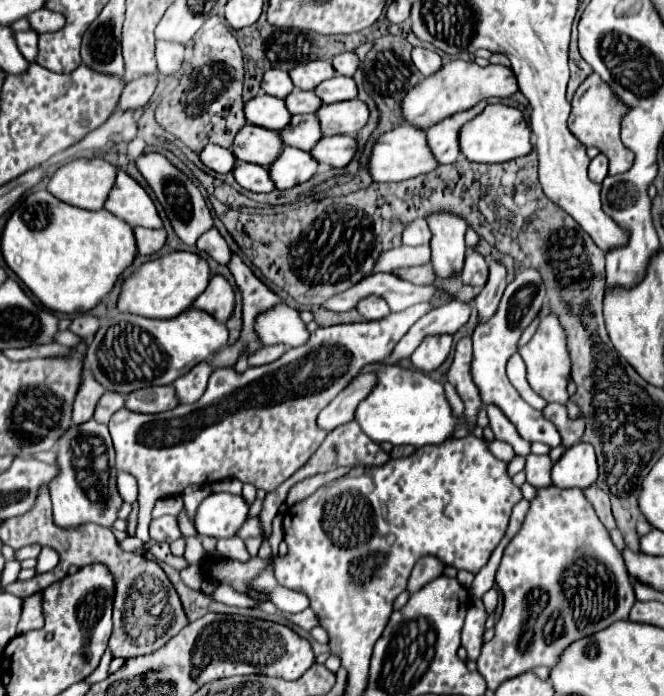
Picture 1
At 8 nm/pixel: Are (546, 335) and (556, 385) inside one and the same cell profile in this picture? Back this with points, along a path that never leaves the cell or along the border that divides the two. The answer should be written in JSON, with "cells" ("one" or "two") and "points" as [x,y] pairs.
{"cells":"one","points":[[556,358]]}

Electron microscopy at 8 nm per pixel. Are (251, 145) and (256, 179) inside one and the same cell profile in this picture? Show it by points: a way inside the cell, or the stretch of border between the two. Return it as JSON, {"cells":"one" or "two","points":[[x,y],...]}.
{"cells":"two","points":[[237,162],[259,164],[259,166],[268,167]]}

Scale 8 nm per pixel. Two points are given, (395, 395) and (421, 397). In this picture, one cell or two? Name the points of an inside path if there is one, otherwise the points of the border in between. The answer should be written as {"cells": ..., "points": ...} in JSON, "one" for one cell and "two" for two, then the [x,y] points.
{"cells":"one","points":[[408,395]]}

